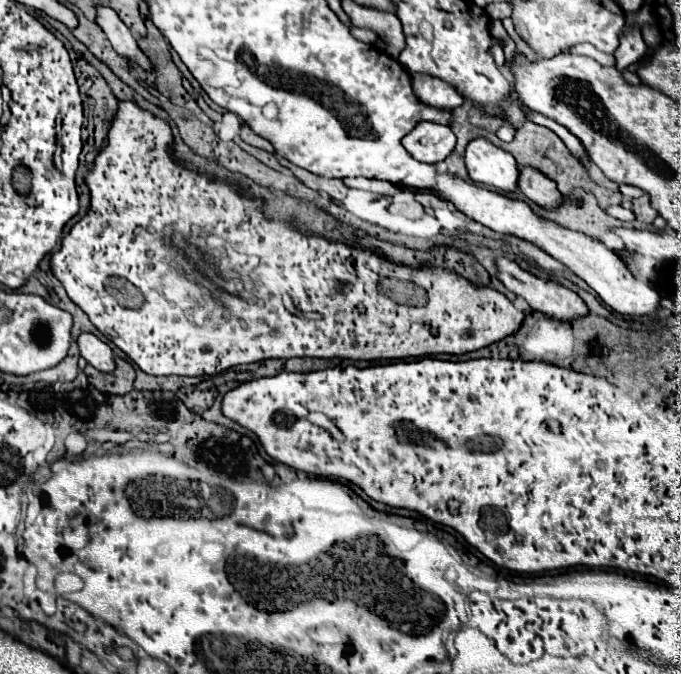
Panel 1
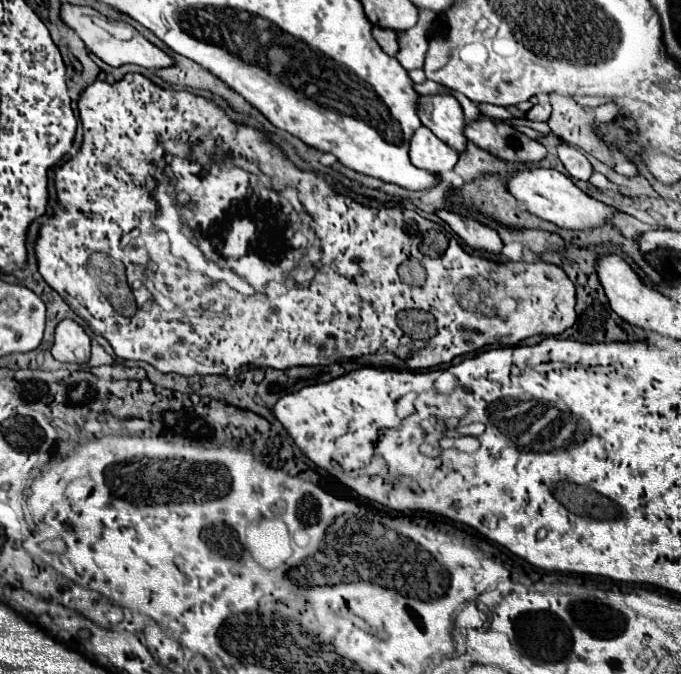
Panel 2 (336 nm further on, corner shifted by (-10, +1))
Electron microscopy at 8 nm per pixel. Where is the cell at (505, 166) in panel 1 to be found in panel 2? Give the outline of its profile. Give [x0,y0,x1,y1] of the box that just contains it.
[418,95,466,151]

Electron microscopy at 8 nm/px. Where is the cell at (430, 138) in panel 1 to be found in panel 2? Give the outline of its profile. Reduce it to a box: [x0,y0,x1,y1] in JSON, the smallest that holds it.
[410,127,458,173]

